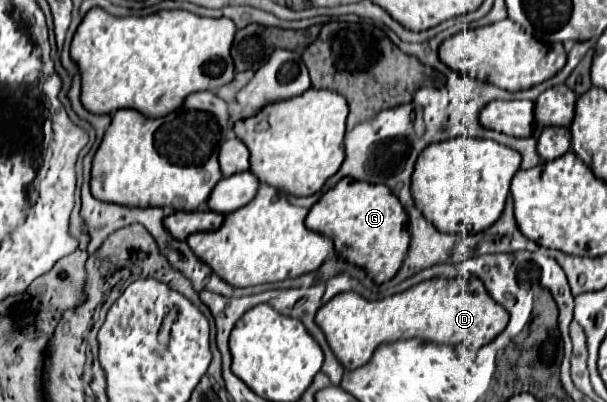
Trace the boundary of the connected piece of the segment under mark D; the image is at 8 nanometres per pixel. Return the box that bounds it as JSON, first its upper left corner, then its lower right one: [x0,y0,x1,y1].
[316,277,508,371]

